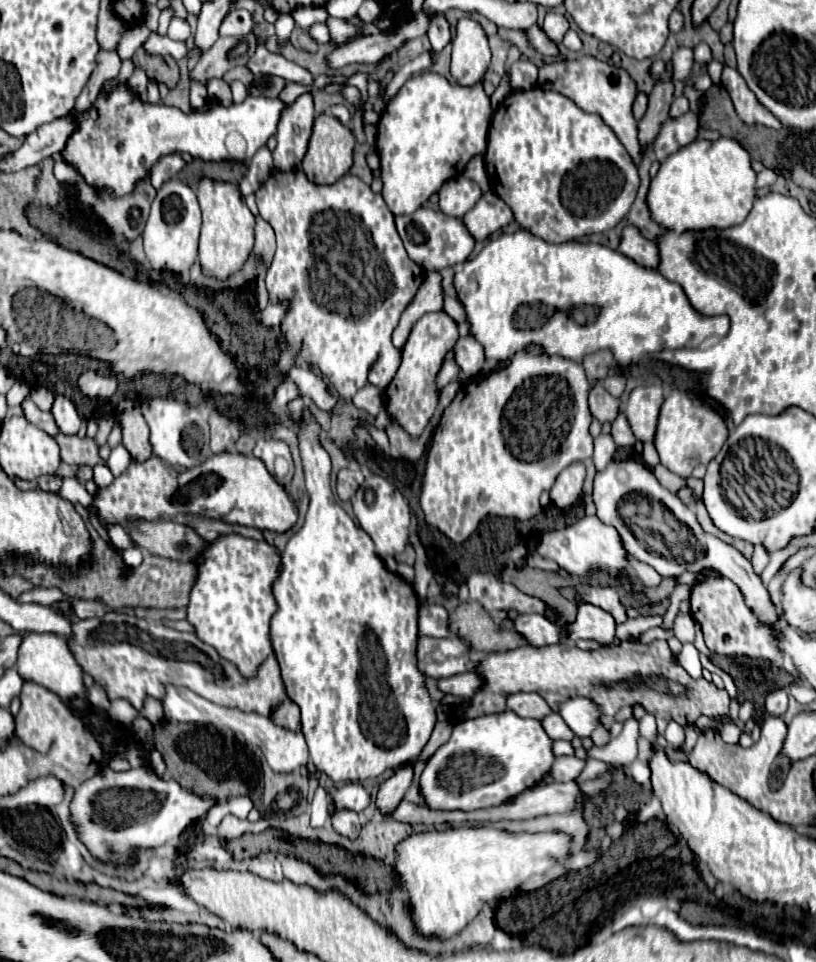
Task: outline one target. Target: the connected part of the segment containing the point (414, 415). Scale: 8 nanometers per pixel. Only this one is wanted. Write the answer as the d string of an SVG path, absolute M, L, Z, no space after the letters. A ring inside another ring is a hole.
M431 312L425 314L413 328L405 348L401 366L387 388L387 410L389 414L413 436L417 438L423 428L429 424L435 406L437 406L437 390L435 390L435 376L441 368L445 354L455 346L459 332L457 324L445 312Z

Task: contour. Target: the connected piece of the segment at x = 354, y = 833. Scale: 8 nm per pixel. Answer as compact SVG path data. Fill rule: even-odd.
M331 802L329 814L331 814L331 824L333 824L333 828L335 828L339 834L343 834L343 836L347 836L347 838L351 838L351 840L355 840L355 838L359 836L361 824L359 824L357 812L353 812L353 810L337 810L335 804Z

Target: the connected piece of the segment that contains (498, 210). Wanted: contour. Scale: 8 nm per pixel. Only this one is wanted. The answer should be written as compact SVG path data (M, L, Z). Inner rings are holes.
M489 190L463 216L463 222L475 240L485 240L489 234L513 222L513 214L511 208L495 192Z

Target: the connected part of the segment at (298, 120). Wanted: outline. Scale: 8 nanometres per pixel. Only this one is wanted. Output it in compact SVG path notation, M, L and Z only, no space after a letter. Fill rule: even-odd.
M309 94L299 96L283 110L277 128L277 148L273 150L277 170L289 172L299 168L299 162L303 162L303 154L307 154L307 142L311 138L313 122L313 98Z

